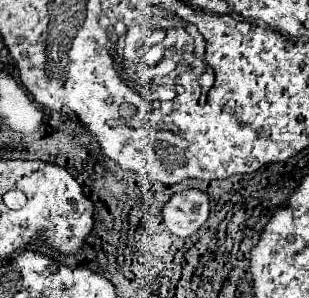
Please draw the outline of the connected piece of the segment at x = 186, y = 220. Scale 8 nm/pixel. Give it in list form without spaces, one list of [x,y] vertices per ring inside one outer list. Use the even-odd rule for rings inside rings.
[[[196,188],[172,194],[162,210],[164,224],[176,236],[192,236],[206,222],[209,214],[210,196]]]

